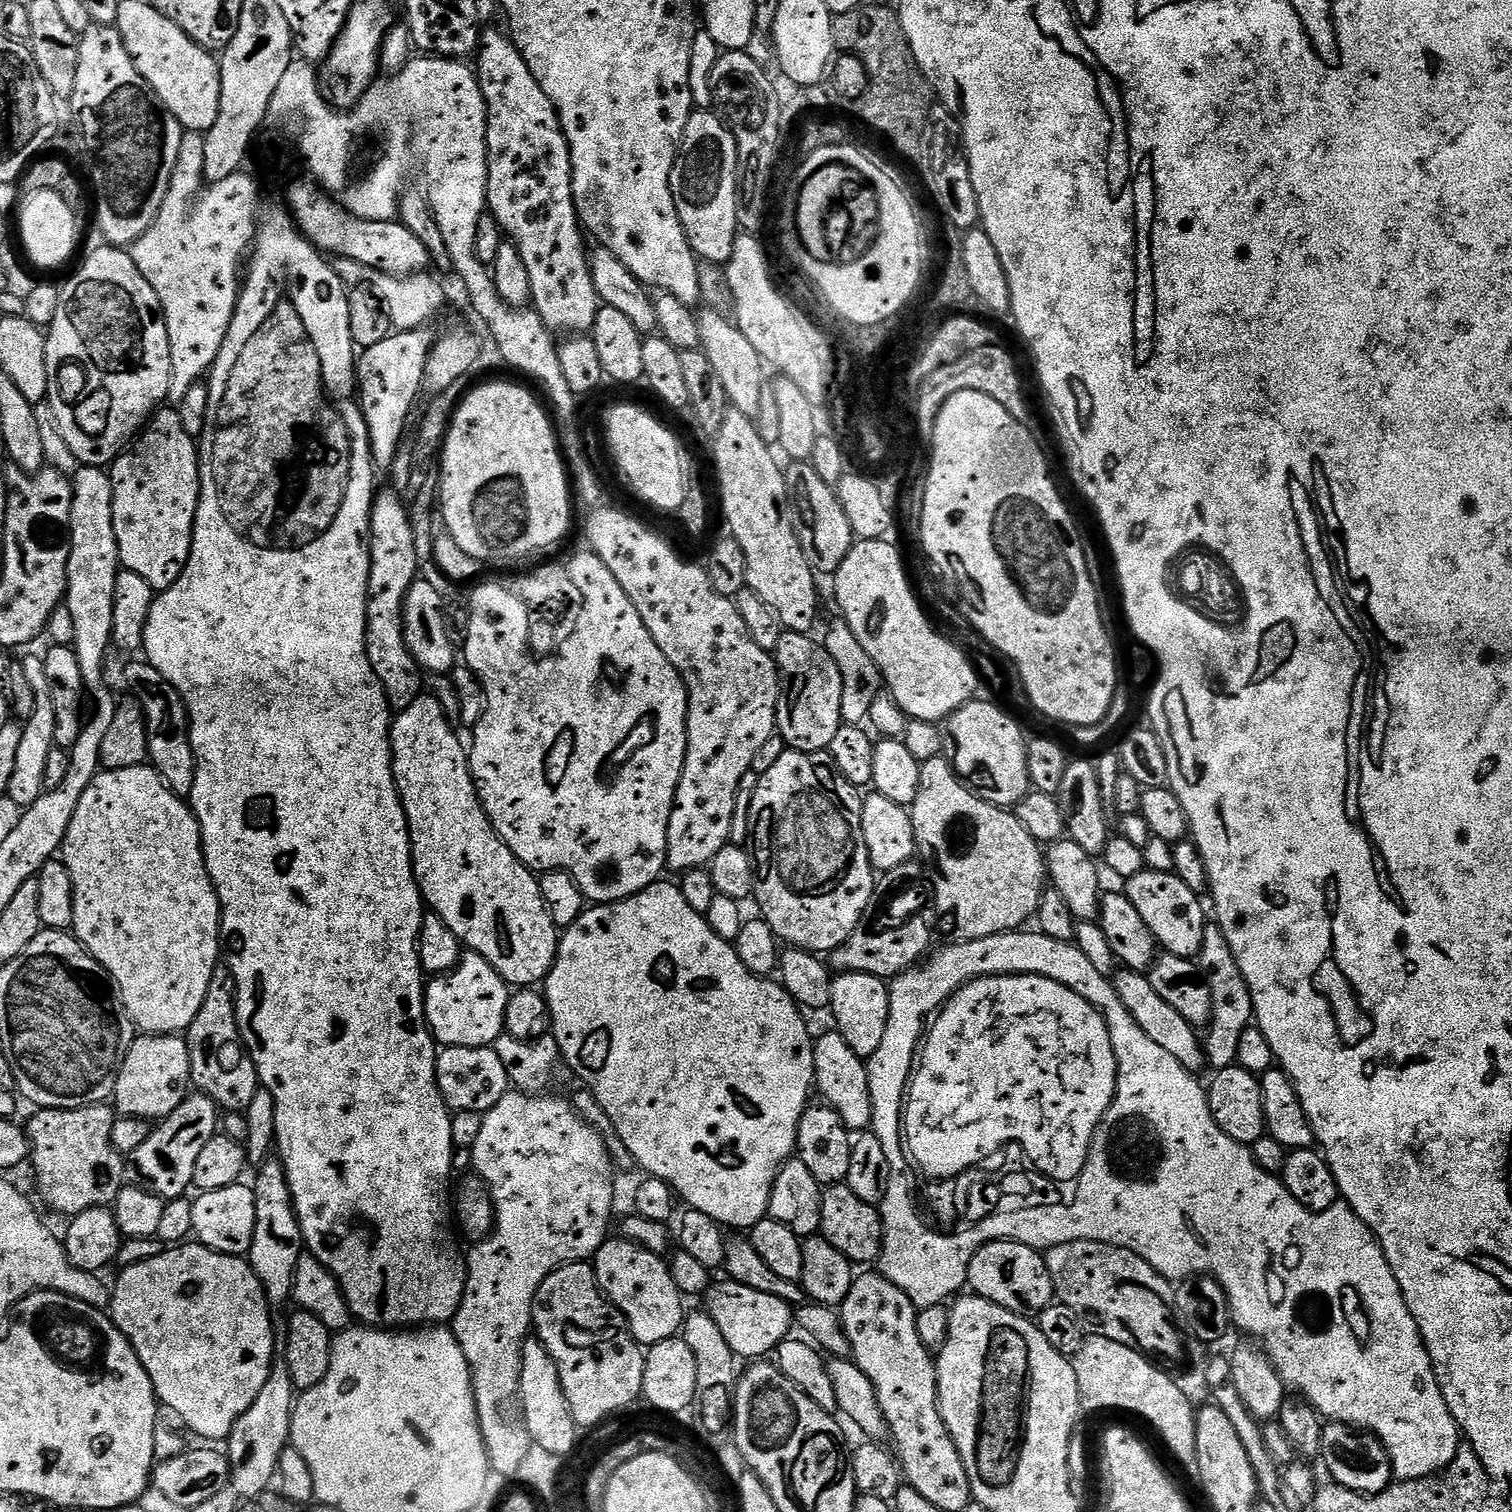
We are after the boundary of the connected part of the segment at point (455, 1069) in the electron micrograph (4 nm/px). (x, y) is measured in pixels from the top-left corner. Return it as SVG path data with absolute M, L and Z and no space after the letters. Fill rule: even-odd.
M492 1046L486 1048L439 1049L436 1057L436 1081L442 1098L452 1112L485 1113L510 1090L506 1069Z

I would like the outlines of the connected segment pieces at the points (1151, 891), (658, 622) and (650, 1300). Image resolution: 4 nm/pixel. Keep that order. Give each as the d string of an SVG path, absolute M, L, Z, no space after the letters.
M1147 870L1134 874L1134 878L1130 878L1122 888L1125 896L1130 898L1130 902L1134 902L1134 906L1138 910L1138 914L1146 921L1146 926L1150 926L1150 934L1154 934L1157 945L1167 955L1181 956L1187 960L1199 957L1202 950L1202 938L1204 937L1204 926L1206 917L1204 917L1204 908L1201 897L1194 894L1194 890L1190 890L1190 886L1186 886L1186 882L1182 882L1182 878L1178 878L1176 873L1171 872L1149 872Z
M593 507L587 513L589 514L587 547L595 552L598 558L602 558L602 562L606 562L606 567L610 569L610 574L614 574L614 578L618 578L618 586L622 586L622 590L626 590L630 602L634 602L634 610L638 610L646 630L650 630L650 638L654 638L658 650L668 660L669 665L686 689L688 749L684 759L684 769L678 782L676 801L672 804L672 813L668 823L668 849L666 850L667 867L673 868L676 874L683 874L690 871L691 868L704 868L711 864L714 854L718 854L718 850L722 850L722 846L726 846L730 842L730 830L734 822L734 798L738 794L738 782L742 782L744 775L752 771L754 754L758 754L758 750L762 750L762 742L766 742L776 732L776 694L778 691L776 666L773 657L765 649L760 648L758 642L754 642L750 638L748 627L742 622L742 614L738 614L736 609L735 599L731 596L718 594L718 590L714 590L714 586L710 586L708 573L701 565L699 568L698 565L683 560L662 537L655 536L646 525L639 524L634 517L627 516L622 509L606 507Z
M609 1238L596 1251L594 1267L601 1292L624 1315L633 1338L640 1345L651 1346L681 1335L686 1300L681 1296L678 1286L674 1286L672 1270L665 1257L650 1254L650 1250L629 1240Z

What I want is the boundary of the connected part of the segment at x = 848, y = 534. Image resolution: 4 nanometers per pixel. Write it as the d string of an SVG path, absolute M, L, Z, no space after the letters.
M792 462L784 468L786 482L786 515L794 526L798 542L802 546L802 554L810 562L810 566L820 574L834 574L838 566L850 554L854 537L846 510L842 510L842 502L836 496L833 485L822 482L818 470L810 462Z

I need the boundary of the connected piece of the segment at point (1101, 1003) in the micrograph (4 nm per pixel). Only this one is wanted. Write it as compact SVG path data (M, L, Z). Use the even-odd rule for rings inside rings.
M1013 930L1011 932L999 932L998 934L990 934L990 938L974 938L973 940L958 940L955 942L948 942L948 945L945 948L937 947L935 951L931 953L921 963L919 966L915 968L910 968L906 972L901 972L898 976L891 977L890 983L888 984L888 997L890 998L890 1010L888 1011L888 1017L886 1018L886 1035L882 1037L882 1043L878 1045L878 1050L874 1050L874 1054L870 1057L867 1057L866 1063L868 1065L868 1077L870 1078L870 1102L872 1103L872 1127L871 1131L876 1133L876 1137L878 1138L878 1142L882 1142L882 1146L886 1153L886 1158L890 1162L890 1170L892 1173L890 1174L890 1186L886 1190L886 1198L881 1202L878 1206L880 1210L880 1217L882 1218L882 1226L884 1227L884 1244L880 1247L880 1258L878 1261L878 1268L883 1275L888 1277L890 1282L894 1282L894 1286L898 1286L898 1290L902 1290L906 1294L906 1298L910 1298L910 1302L914 1302L914 1306L919 1310L925 1308L926 1306L938 1306L939 1304L944 1304L945 1302L951 1301L953 1297L957 1295L962 1289L967 1285L968 1282L968 1267L970 1266L970 1262L974 1258L974 1254L978 1249L982 1246L986 1246L991 1240L1017 1240L1022 1246L1030 1246L1031 1248L1035 1248L1037 1250L1047 1250L1049 1248L1053 1248L1054 1246L1058 1246L1059 1244L1065 1244L1066 1242L1078 1242L1079 1240L1089 1240L1090 1242L1098 1242L1099 1244L1113 1244L1114 1246L1118 1246L1119 1248L1125 1248L1126 1250L1130 1250L1131 1252L1137 1252L1142 1259L1146 1262L1150 1262L1150 1266L1154 1266L1154 1270L1158 1270L1158 1274L1162 1274L1166 1279L1170 1282L1183 1282L1188 1279L1189 1276L1199 1276L1201 1274L1205 1276L1212 1276L1217 1280L1217 1282L1222 1285L1224 1288L1224 1292L1228 1295L1228 1304L1236 1304L1236 1313L1232 1316L1232 1324L1235 1325L1237 1329L1241 1328L1243 1324L1248 1324L1248 1332L1251 1328L1260 1328L1260 1332L1280 1332L1280 1324L1292 1324L1292 1308L1302 1308L1302 1305L1305 1303L1304 1296L1325 1296L1328 1299L1328 1304L1332 1307L1332 1313L1328 1316L1328 1328L1325 1327L1323 1330L1320 1330L1320 1340L1312 1340L1312 1344L1308 1344L1308 1348L1312 1348L1312 1364L1316 1364L1316 1360L1324 1360L1324 1372L1328 1372L1328 1396L1336 1396L1336 1400L1344 1400L1344 1396L1348 1396L1348 1400L1352 1400L1352 1404L1356 1404L1356 1412L1352 1412L1352 1408L1348 1408L1348 1412L1344 1412L1344 1404L1336 1404L1336 1400L1328 1400L1328 1418L1334 1418L1336 1416L1352 1416L1352 1424L1356 1425L1358 1428L1364 1429L1366 1432L1373 1432L1376 1437L1378 1437L1381 1442L1384 1443L1384 1448L1388 1451L1388 1457L1390 1458L1390 1462L1392 1463L1392 1470L1397 1481L1402 1480L1421 1480L1422 1478L1426 1478L1427 1476L1435 1476L1444 1471L1445 1466L1454 1459L1456 1456L1456 1452L1462 1447L1462 1433L1460 1430L1460 1425L1456 1423L1456 1419L1452 1417L1450 1414L1450 1410L1446 1406L1446 1402L1442 1398L1442 1394L1440 1393L1440 1383L1438 1382L1438 1378L1436 1377L1436 1371L1434 1370L1434 1366L1432 1365L1432 1359L1430 1358L1430 1354L1426 1350L1426 1346L1424 1345L1424 1339L1422 1338L1422 1334L1418 1330L1418 1322L1414 1322L1414 1314L1410 1314L1410 1310L1406 1306L1406 1298L1402 1298L1402 1290L1398 1286L1398 1278L1394 1278L1394 1270L1390 1270L1390 1262L1386 1262L1386 1254L1382 1250L1382 1246L1377 1242L1376 1236L1367 1228L1363 1222L1361 1222L1357 1216L1354 1214L1354 1210L1348 1207L1347 1204L1343 1202L1337 1202L1333 1208L1330 1210L1326 1210L1325 1212L1311 1212L1310 1210L1306 1210L1306 1206L1302 1206L1300 1203L1292 1197L1290 1194L1290 1190L1286 1190L1286 1186L1284 1185L1283 1179L1279 1175L1267 1172L1266 1170L1262 1170L1262 1166L1258 1166L1258 1162L1252 1156L1252 1149L1249 1145L1239 1144L1238 1142L1234 1142L1234 1138L1230 1138L1230 1134L1226 1134L1226 1130L1222 1130L1218 1126L1218 1122L1214 1122L1214 1118L1210 1114L1210 1106L1208 1105L1208 1093L1206 1091L1205 1085L1203 1083L1199 1084L1197 1077L1186 1070L1186 1066L1182 1066L1182 1062L1176 1061L1173 1056L1166 1050L1162 1050L1162 1046L1158 1046L1158 1042L1153 1042L1148 1035L1145 1034L1142 1030L1142 1026L1138 1026L1138 1022L1134 1022L1134 1018L1130 1014L1130 1010L1126 1010L1126 1006L1122 1006L1122 998L1118 998L1118 994L1116 993L1115 983L1105 973L1102 973L1098 970L1098 966L1093 966L1089 960L1086 958L1086 954L1082 954L1082 950L1078 950L1075 946L1075 943L1059 940L1058 938L1050 938L1044 932L1039 930L1033 930L1033 932L1028 932L1029 930ZM983 976L1045 976L1046 978L1050 978L1054 982L1058 982L1059 984L1064 984L1070 990L1074 990L1074 994L1078 994L1082 998L1086 998L1086 1002L1090 1002L1094 1005L1101 1014L1104 1015L1104 1021L1106 1022L1106 1026L1108 1027L1108 1033L1110 1034L1110 1042L1114 1046L1114 1054L1116 1055L1116 1093L1114 1094L1114 1098L1112 1099L1111 1111L1108 1111L1108 1120L1104 1120L1104 1128L1097 1128L1096 1133L1092 1138L1092 1145L1089 1148L1088 1154L1088 1165L1090 1166L1090 1172L1081 1172L1082 1174L1082 1195L1080 1195L1081 1200L1077 1201L1077 1203L1072 1208L1044 1208L1041 1212L1016 1212L1012 1216L996 1216L996 1220L988 1220L988 1224L980 1224L980 1227L975 1227L973 1230L968 1232L968 1236L956 1236L956 1240L943 1240L941 1235L932 1236L932 1232L924 1232L924 1228L920 1228L920 1220L916 1220L916 1216L912 1216L912 1207L910 1207L910 1202L908 1201L908 1184L904 1181L904 1160L900 1156L900 1140L896 1140L896 1116L900 1116L900 1088L905 1088L906 1085L912 1079L912 1073L914 1071L914 1061L918 1056L918 1049L922 1044L922 1037L926 1032L926 1021L929 1018L935 1017L937 1013L939 1013L940 1009L943 1008L944 1003L948 1001L952 997L952 995L957 992L961 986L964 984L968 984L971 980L980 980Z

